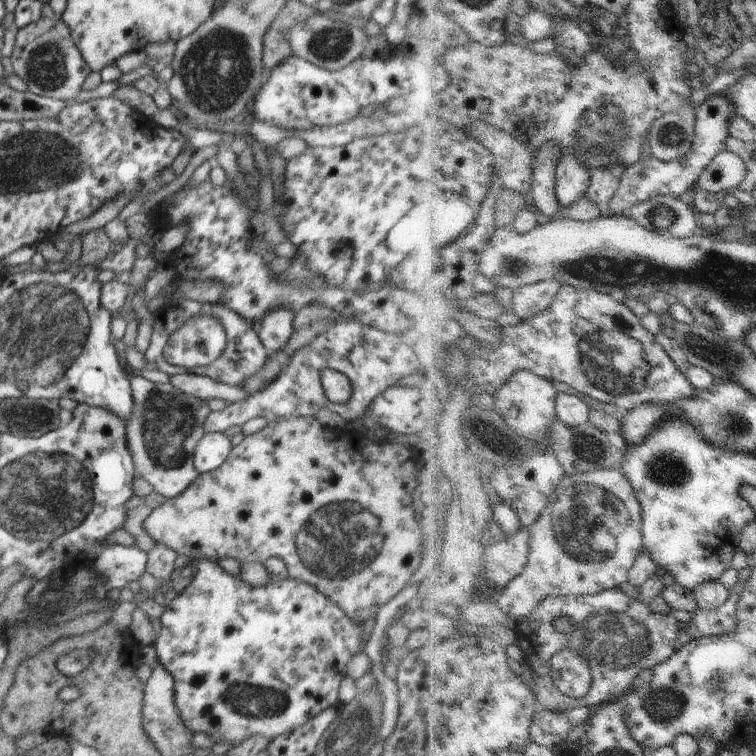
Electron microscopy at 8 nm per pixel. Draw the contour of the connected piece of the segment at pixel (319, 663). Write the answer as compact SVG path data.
M206 559L194 563L198 566L198 573L180 587L174 599L167 602L166 610L161 616L162 629L154 644L159 661L172 675L175 684L176 706L185 722L185 727L188 727L194 734L197 732L210 734L216 742L240 744L254 734L275 739L278 735L292 732L308 719L340 703L338 688L340 688L342 678L346 676L346 663L360 648L363 626L354 624L344 614L344 611L324 593L318 592L318 589L301 580L286 576L273 578L266 586L253 587L242 579L225 572L218 563Z

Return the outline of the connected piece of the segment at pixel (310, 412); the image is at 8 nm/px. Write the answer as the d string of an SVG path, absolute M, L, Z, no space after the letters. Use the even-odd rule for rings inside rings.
M336 319L325 331L299 348L290 357L289 363L275 376L270 384L258 392L249 393L241 401L230 403L223 410L211 411L204 423L206 433L224 432L232 426L242 426L252 418L274 420L280 417L313 417L322 407L340 414L348 422L356 421L369 411L375 398L388 386L407 376L411 381L419 379L418 358L402 336L386 334L368 328L360 322ZM323 368L342 372L350 381L352 393L346 403L332 403L324 394L319 376Z

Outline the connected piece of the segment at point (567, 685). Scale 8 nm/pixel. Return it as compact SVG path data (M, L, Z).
M566 648L555 655L552 677L555 685L569 697L583 698L594 684L592 668L584 654Z

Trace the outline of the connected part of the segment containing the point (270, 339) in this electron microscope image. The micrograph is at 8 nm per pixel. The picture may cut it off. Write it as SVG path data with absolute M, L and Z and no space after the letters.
M280 305L270 309L265 317L253 325L269 353L277 351L290 338L294 316L295 312L290 307Z

